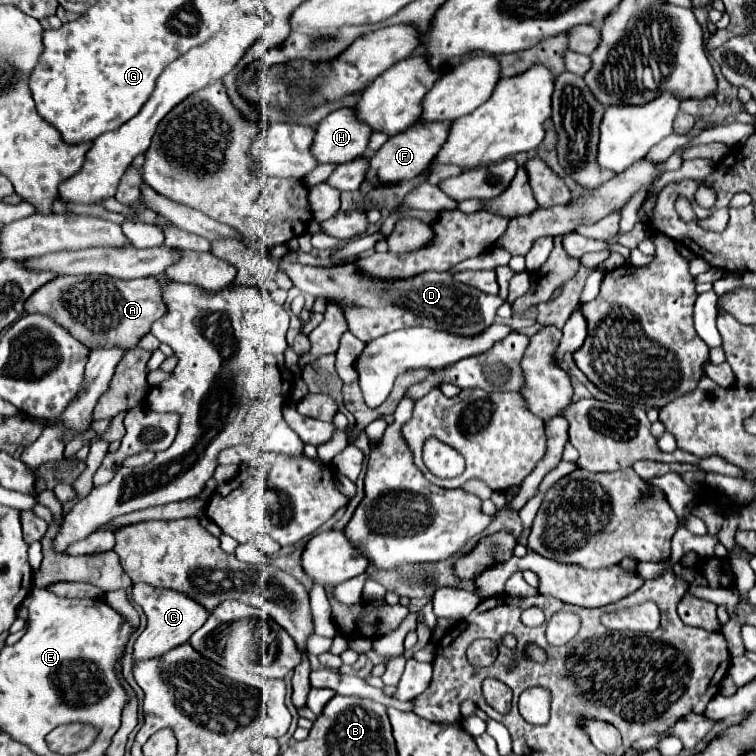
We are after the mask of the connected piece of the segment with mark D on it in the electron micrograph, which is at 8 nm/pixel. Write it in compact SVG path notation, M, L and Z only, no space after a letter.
M282 259L280 261L280 267L284 273L288 273L288 277L292 279L292 283L304 283L304 289L300 291L306 291L314 297L324 297L324 299L334 299L334 301L342 301L344 309L346 309L346 321L348 321L348 331L354 333L360 341L370 341L370 339L376 339L380 335L386 335L390 331L396 331L396 329L404 329L404 327L432 327L432 329L442 329L446 333L460 333L462 337L474 337L474 333L482 333L482 329L488 329L494 319L496 319L496 311L502 303L512 304L518 297L526 294L530 289L530 276L528 271L522 271L513 276L509 283L509 294L504 301L502 297L498 295L488 295L488 293L482 293L474 287L468 287L464 283L458 283L454 281L454 277L450 273L424 273L424 275L418 275L418 277L412 277L412 279L404 279L404 281L392 281L390 285L382 287L382 289L376 289L374 293L370 293L366 297L366 279L368 277L362 277L358 275L352 265L342 265L342 267L330 267L330 269L318 269L318 267L302 267L302 265L290 265Z

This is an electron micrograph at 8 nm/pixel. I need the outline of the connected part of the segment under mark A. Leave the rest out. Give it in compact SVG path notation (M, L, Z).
M76 275L76 277L54 277L54 281L48 281L42 289L36 289L24 309L26 313L42 313L52 317L56 323L66 327L78 341L82 341L90 351L98 345L114 347L122 345L124 349L134 349L142 335L150 331L150 325L158 321L166 313L166 303L162 303L162 277L140 277L140 279L118 279L108 275Z

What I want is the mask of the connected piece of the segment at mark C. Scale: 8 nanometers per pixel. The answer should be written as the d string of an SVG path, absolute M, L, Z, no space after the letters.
M132 583L132 601L138 603L148 617L146 629L134 643L134 663L162 657L162 653L168 653L170 649L186 643L192 633L200 629L202 623L208 619L208 611L202 609L202 605L198 605L190 597L184 597L184 593L156 589L146 583Z

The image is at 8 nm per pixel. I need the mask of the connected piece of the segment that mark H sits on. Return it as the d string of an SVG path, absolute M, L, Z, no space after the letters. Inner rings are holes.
M336 109L314 129L312 155L324 163L350 163L366 153L370 127L354 117L352 109Z

